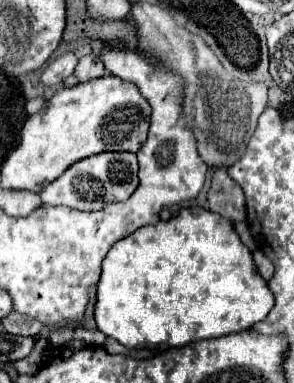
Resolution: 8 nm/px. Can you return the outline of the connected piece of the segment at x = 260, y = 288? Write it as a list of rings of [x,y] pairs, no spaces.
[[[192,206],[182,208],[170,222],[144,226],[116,242],[116,248],[110,248],[102,264],[94,316],[102,334],[129,350],[154,349],[164,344],[168,349],[248,330],[252,324],[264,320],[272,306],[274,296],[260,276],[250,250],[234,232],[232,222],[210,210]]]

